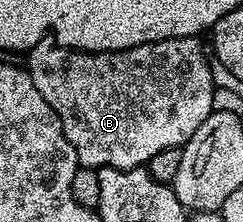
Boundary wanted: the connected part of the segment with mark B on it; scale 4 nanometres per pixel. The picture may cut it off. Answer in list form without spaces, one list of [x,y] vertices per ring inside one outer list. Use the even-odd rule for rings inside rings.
[[[199,36],[175,37],[109,53],[84,53],[56,43],[41,43],[27,54],[26,68],[28,78],[38,87],[38,95],[42,95],[58,115],[62,131],[70,147],[74,147],[81,166],[97,171],[138,169],[147,166],[158,151],[183,147],[214,112],[212,100],[218,93],[212,81],[212,65],[205,42],[203,45],[200,41],[203,40]]]

